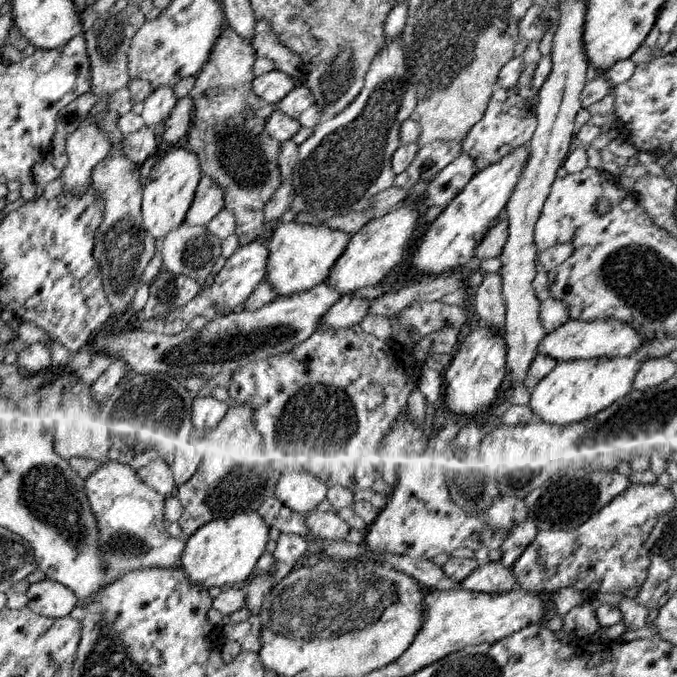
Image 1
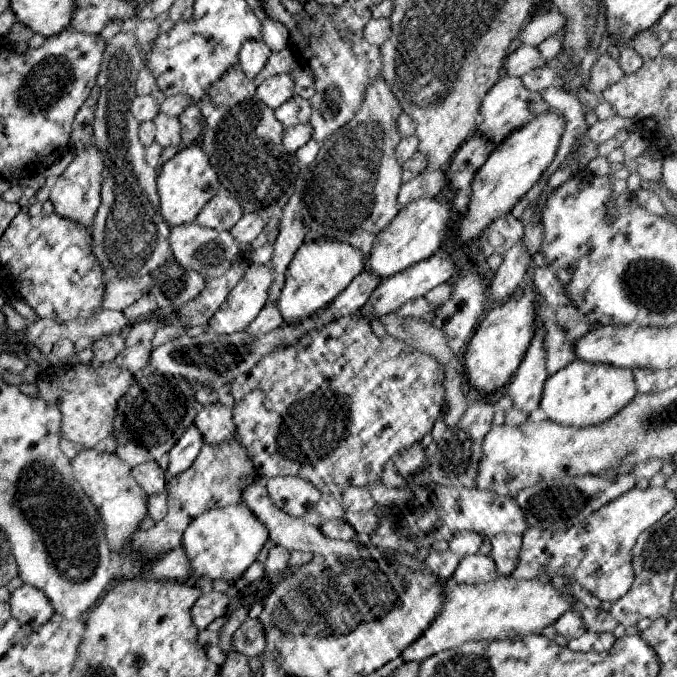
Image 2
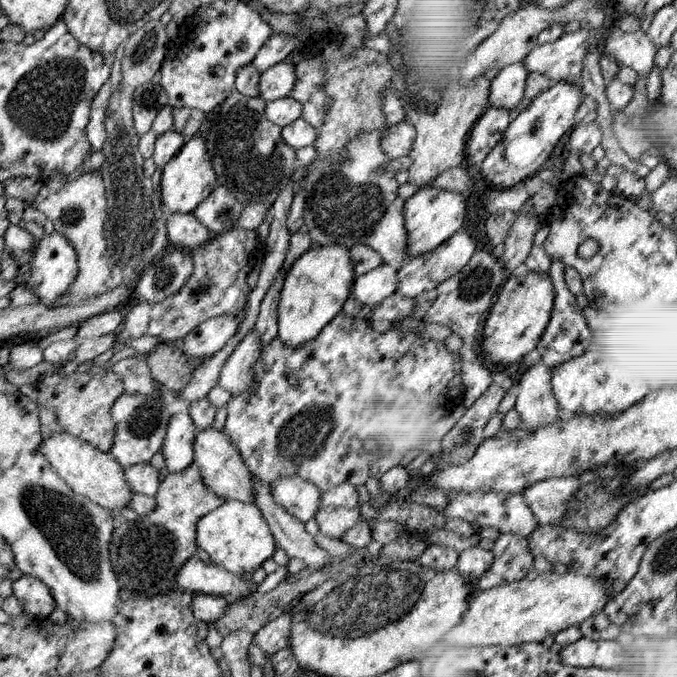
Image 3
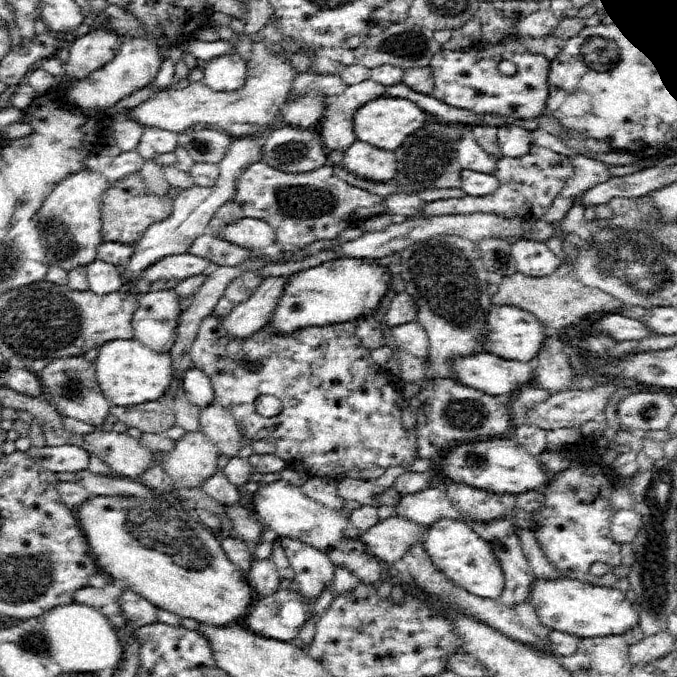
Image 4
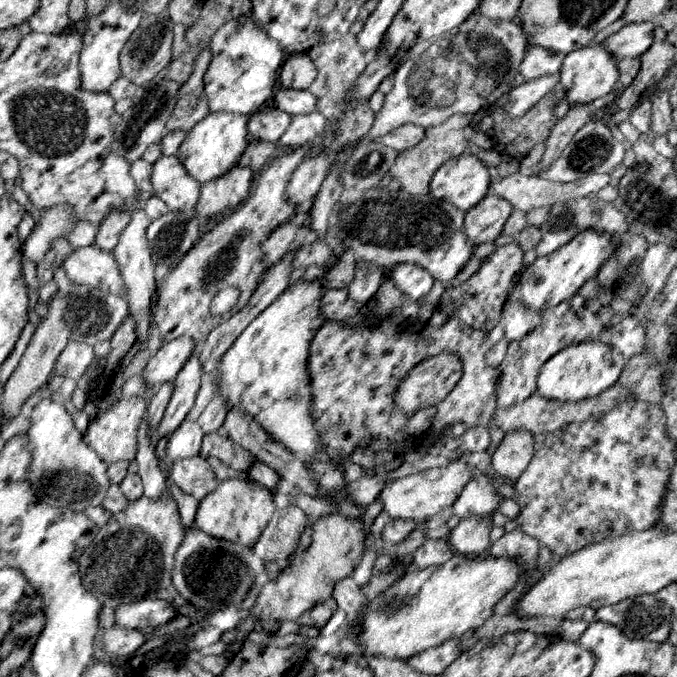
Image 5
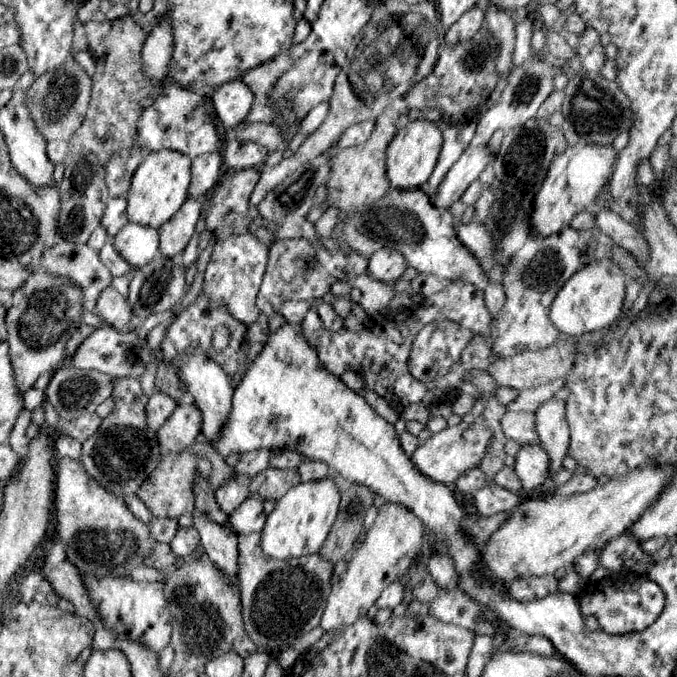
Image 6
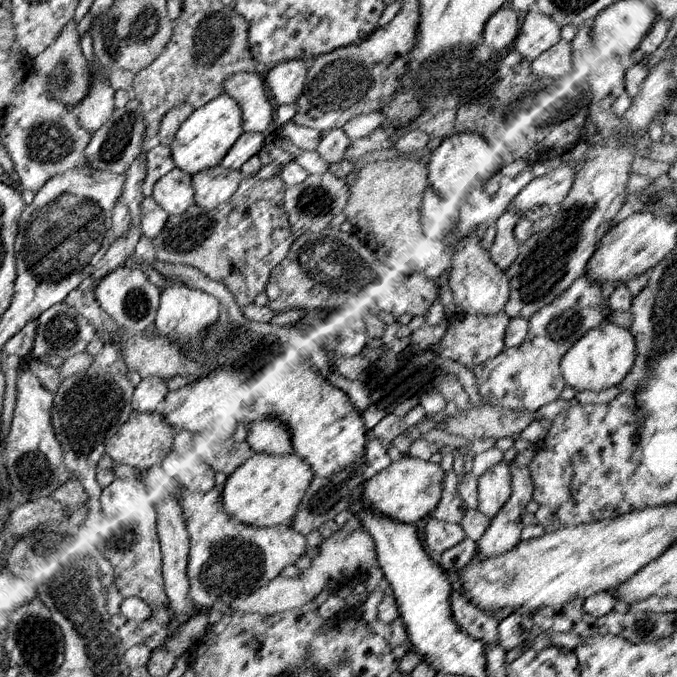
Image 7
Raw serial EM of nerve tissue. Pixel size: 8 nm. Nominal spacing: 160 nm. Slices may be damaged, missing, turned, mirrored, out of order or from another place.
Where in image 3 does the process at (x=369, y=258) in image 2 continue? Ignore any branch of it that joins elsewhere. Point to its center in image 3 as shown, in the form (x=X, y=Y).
(x=432, y=216)

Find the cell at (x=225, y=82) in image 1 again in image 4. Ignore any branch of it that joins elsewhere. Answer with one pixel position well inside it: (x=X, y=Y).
(x=426, y=160)

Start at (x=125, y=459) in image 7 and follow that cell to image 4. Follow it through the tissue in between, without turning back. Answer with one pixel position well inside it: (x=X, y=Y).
(x=128, y=209)

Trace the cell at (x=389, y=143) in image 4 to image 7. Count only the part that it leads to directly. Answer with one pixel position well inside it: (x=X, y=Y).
(x=202, y=142)

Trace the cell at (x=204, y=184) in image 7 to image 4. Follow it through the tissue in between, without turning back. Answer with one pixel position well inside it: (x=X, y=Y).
(x=376, y=165)

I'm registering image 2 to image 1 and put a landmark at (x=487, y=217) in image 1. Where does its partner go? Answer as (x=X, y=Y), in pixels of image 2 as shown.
(x=492, y=218)

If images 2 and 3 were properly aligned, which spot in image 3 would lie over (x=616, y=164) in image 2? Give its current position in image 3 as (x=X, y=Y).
(x=607, y=160)

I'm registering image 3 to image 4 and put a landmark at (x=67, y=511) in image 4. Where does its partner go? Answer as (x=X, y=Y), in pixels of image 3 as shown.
(x=307, y=665)

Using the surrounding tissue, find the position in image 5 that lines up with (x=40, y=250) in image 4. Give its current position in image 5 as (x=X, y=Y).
(x=75, y=513)

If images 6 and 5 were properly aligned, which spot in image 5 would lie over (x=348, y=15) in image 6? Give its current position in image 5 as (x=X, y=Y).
(x=421, y=22)

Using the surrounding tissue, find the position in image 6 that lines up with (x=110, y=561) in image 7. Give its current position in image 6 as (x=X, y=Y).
(x=178, y=626)

